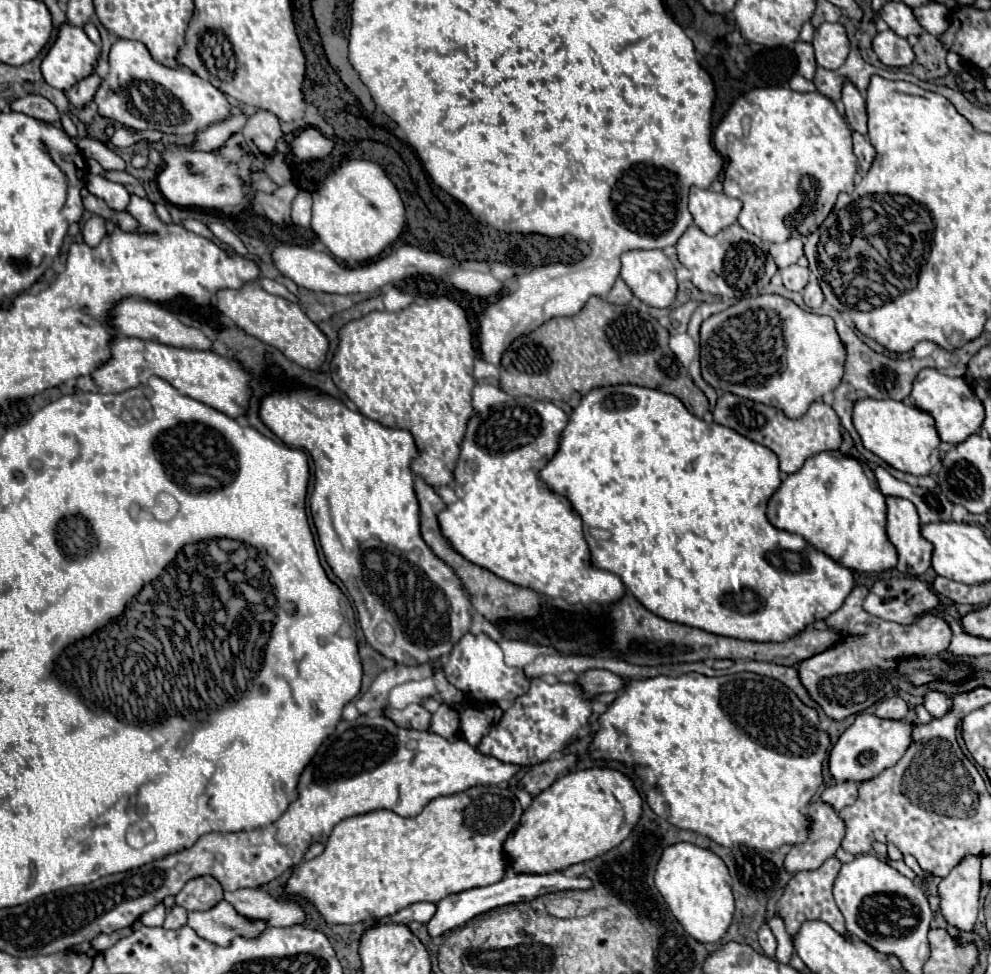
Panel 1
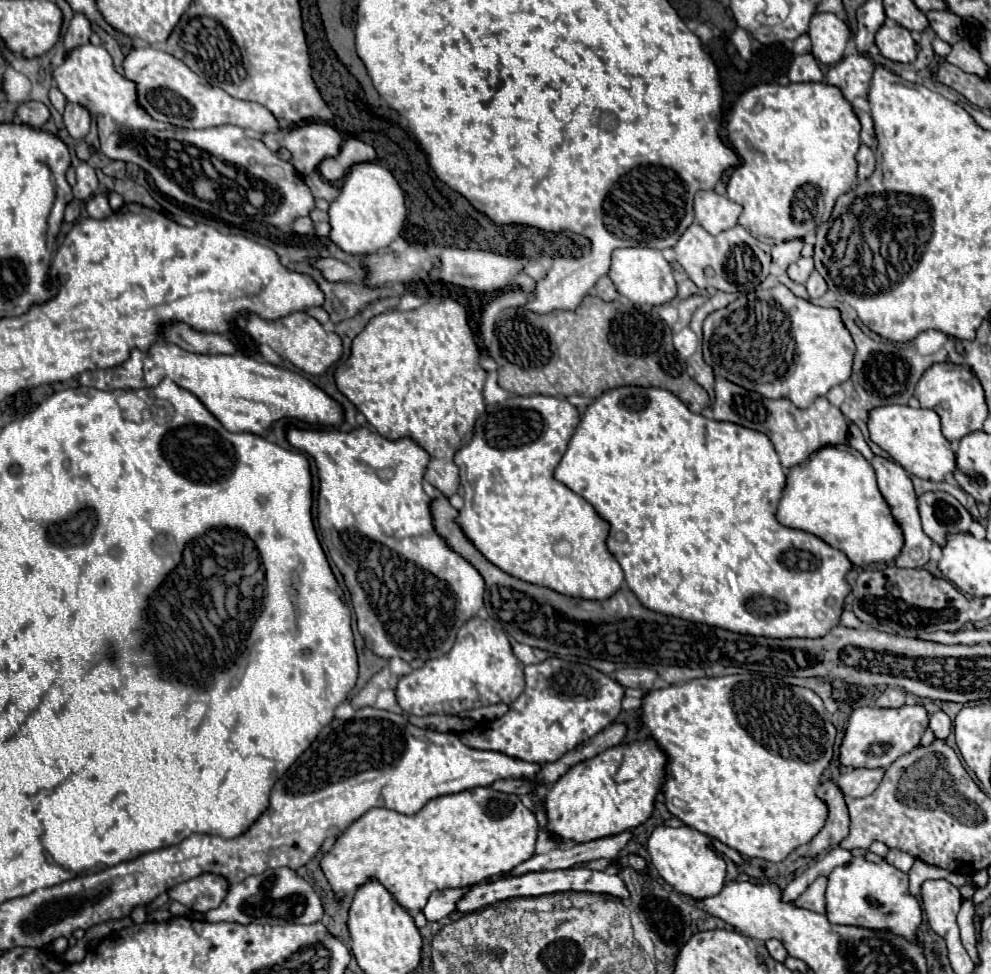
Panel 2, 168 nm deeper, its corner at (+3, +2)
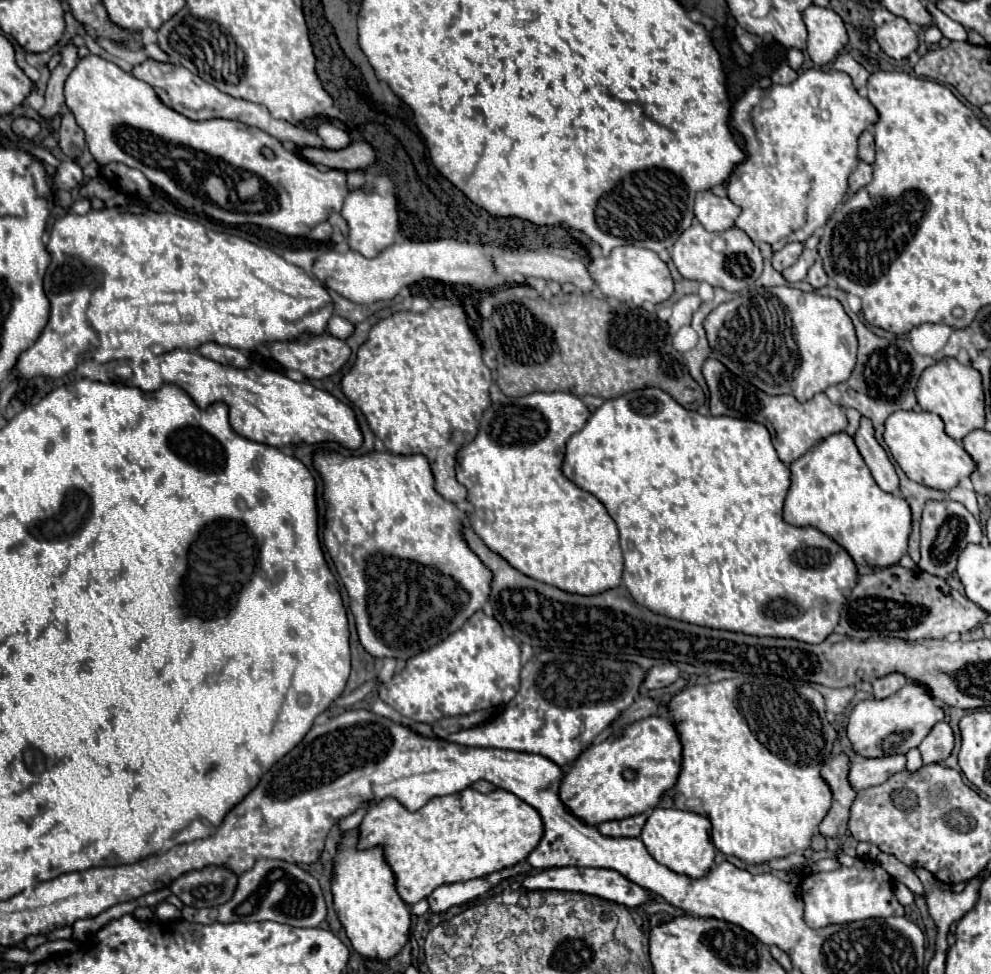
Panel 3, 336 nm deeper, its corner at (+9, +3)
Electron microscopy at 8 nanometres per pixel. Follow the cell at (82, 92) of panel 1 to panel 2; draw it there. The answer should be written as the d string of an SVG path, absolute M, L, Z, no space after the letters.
M67 102L67 106L65 106L65 114L63 114L63 120L65 120L65 126L67 126L69 134L71 134L75 140L83 140L85 134L89 132L91 114L89 114L89 110L87 110L83 104Z

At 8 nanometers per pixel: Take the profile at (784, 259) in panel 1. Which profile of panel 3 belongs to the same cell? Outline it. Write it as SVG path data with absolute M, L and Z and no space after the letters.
M789 243L789 245L785 245L781 251L773 253L773 267L777 271L783 271L783 269L791 267L799 259L801 251L803 251L801 243Z

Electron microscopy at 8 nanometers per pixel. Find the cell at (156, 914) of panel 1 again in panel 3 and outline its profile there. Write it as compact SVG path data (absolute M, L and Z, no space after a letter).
M161 903L157 909L155 909L155 913L157 913L157 917L161 919L161 921L171 921L171 919L181 919L181 911L177 909L177 907L173 907L173 905L169 905L169 903Z

